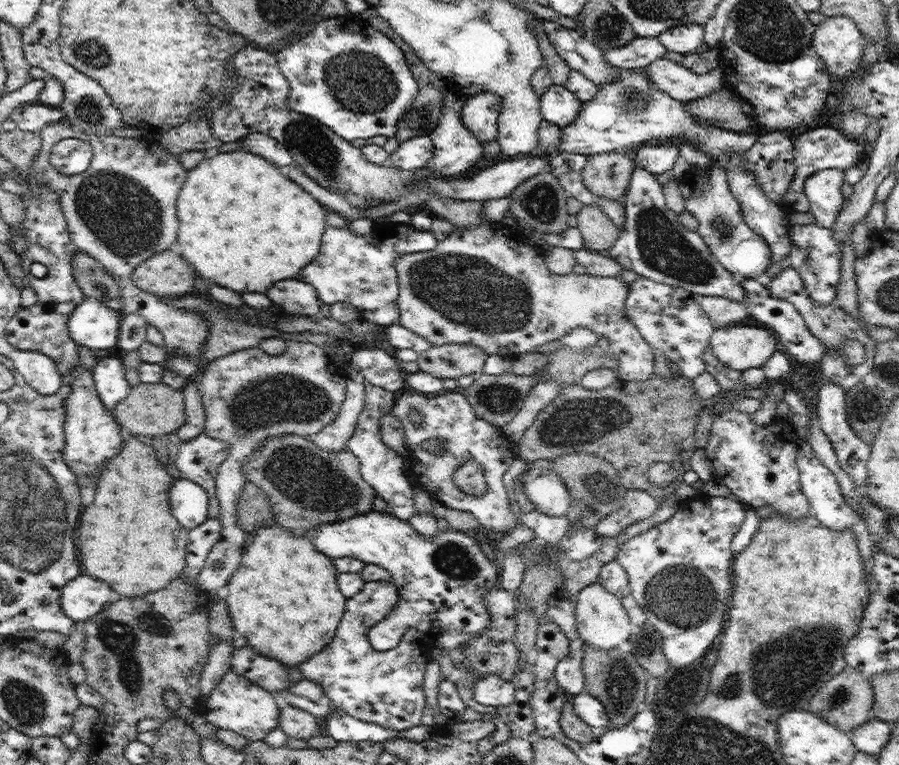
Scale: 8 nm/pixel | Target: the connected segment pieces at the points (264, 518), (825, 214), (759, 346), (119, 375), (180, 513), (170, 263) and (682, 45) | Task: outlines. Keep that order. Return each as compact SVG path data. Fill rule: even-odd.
M247 482L239 496L238 524L241 524L246 534L264 525L274 525L277 520L273 509L267 494L258 485Z
M826 168L806 179L805 195L809 201L809 212L815 223L822 228L832 228L840 211L845 207L842 185L845 171Z
M734 324L715 328L709 349L724 366L743 372L764 367L776 344L777 336L766 327Z
M108 355L98 358L98 364L93 368L95 389L103 405L111 412L122 402L130 392L131 386L125 376L121 355Z
M179 477L173 479L169 489L172 514L182 526L196 528L209 518L209 498L199 484Z
M172 250L153 254L131 274L134 284L163 300L190 295L194 290L194 270Z
M694 22L682 23L680 26L669 28L660 34L658 40L670 52L694 52L704 42L704 29L701 24Z

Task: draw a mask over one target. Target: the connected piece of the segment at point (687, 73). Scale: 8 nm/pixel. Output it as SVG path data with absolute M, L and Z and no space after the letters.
M664 57L644 69L655 87L682 103L706 99L708 94L724 88L726 81L726 75L720 66L709 73L696 74L692 69Z

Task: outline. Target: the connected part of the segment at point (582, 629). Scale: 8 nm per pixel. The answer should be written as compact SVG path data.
M596 582L579 592L575 608L575 621L578 634L583 642L600 650L619 647L622 642L630 640L631 635L637 631L631 623L622 601Z

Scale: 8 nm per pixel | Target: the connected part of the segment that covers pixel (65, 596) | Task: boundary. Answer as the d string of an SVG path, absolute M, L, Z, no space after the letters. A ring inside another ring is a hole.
M82 572L62 588L60 607L66 616L76 623L82 623L111 603L112 591L108 584Z

